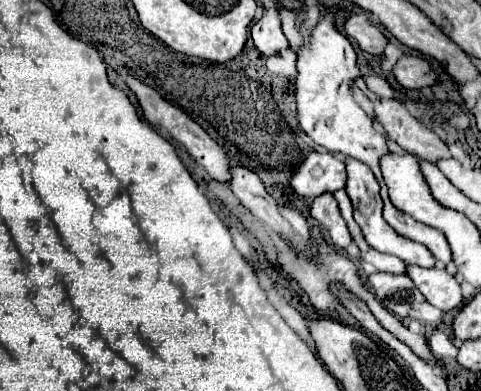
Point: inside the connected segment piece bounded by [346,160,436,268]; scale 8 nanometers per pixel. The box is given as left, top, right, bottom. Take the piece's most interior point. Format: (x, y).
(362, 187)

